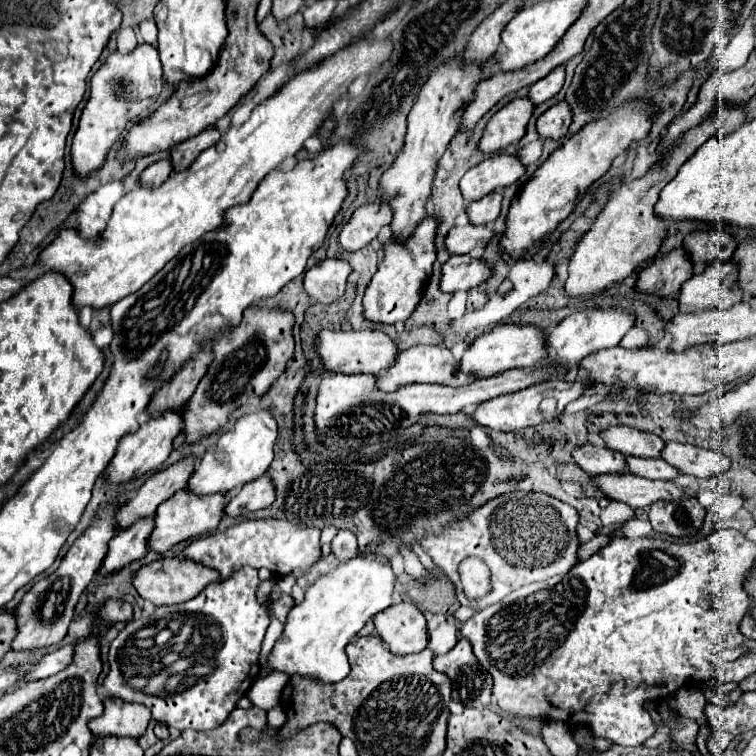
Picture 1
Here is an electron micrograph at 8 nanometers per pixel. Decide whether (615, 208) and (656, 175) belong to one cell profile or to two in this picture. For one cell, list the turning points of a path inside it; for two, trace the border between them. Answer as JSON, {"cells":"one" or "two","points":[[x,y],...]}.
{"cells":"one","points":[[636,192]]}

